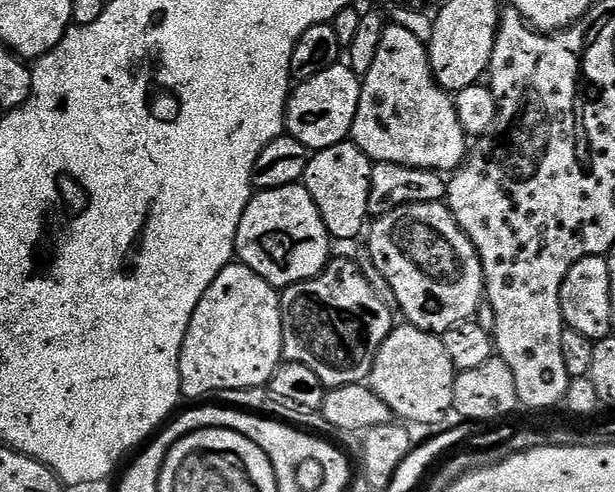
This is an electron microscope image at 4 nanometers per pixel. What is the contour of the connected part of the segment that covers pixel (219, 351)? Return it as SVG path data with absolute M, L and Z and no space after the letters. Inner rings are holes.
M228 264L202 294L186 330L180 355L180 390L196 402L226 390L262 388L284 354L280 292L245 264Z

